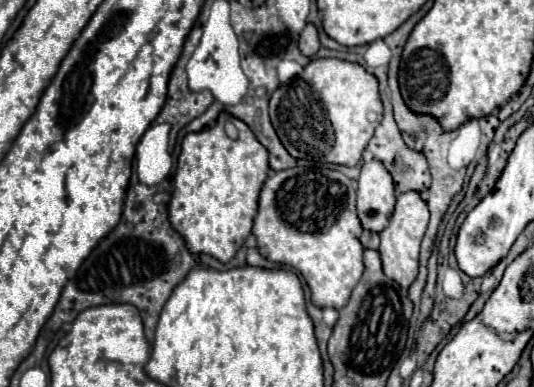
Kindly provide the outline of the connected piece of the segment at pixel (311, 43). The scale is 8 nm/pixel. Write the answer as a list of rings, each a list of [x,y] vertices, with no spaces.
[[[306,24],[306,28],[302,30],[300,34],[300,52],[306,54],[306,56],[312,56],[318,52],[320,48],[320,42],[318,42],[318,32],[314,28],[314,24]]]

